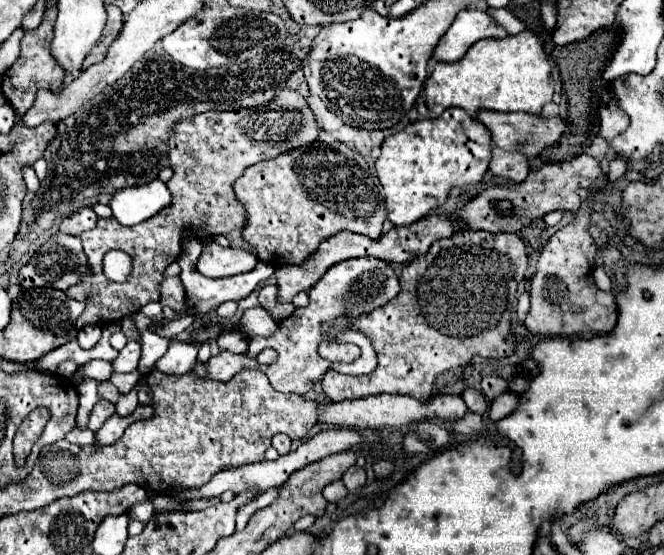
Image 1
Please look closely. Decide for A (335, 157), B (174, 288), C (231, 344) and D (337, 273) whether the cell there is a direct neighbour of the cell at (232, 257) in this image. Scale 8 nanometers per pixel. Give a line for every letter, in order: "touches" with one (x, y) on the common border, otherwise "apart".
A: touches (254, 253)
B: apart
C: apart
D: apart

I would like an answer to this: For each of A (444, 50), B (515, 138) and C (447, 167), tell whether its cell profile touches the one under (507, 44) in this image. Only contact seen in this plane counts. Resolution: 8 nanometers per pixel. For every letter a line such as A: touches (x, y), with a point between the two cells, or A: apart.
A: touches (470, 48)
B: touches (507, 112)
C: touches (459, 108)

